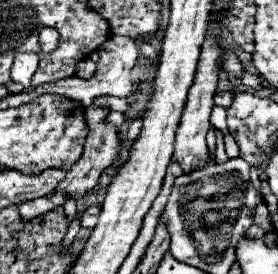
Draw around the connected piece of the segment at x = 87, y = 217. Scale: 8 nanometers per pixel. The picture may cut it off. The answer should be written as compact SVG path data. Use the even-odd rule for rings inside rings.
M99 204L89 206L89 208L87 208L87 210L81 214L81 224L83 224L83 226L87 226L87 228L93 228L93 226L97 224L99 210L101 210L101 206L99 206Z

